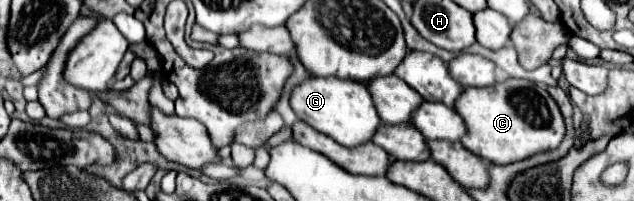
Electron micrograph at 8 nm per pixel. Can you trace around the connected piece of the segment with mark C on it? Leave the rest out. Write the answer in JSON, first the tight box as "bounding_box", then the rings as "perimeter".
{"bounding_box":[455,79,565,165],"perimeter":[[[505,79],[489,87],[469,87],[457,97],[455,111],[467,127],[467,133],[461,137],[461,145],[477,157],[497,165],[521,161],[533,153],[555,149],[565,135],[561,111],[547,87],[527,79]]]}

